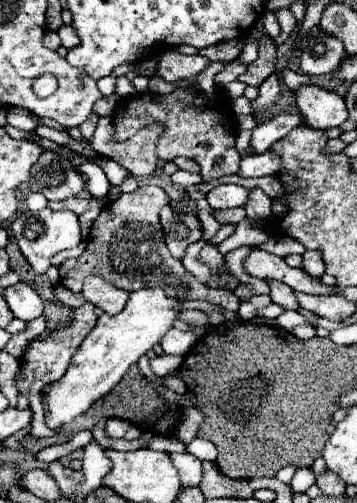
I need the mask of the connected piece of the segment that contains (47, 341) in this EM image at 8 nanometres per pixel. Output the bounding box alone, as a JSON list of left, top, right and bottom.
[18,304,97,416]

